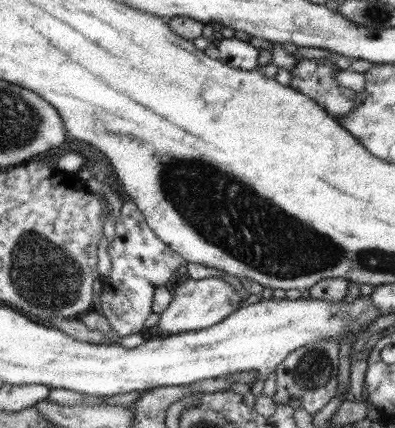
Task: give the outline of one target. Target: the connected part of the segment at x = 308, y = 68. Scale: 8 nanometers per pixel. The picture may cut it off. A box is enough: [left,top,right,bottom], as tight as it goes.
[291,59,355,121]

